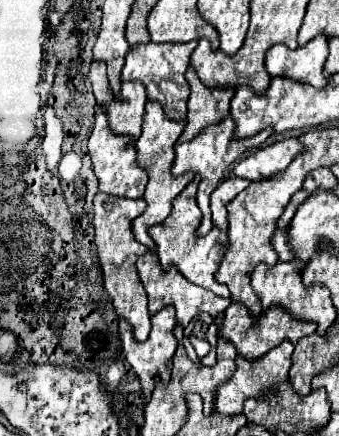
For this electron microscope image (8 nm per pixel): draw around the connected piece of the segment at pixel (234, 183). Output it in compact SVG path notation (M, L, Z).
M231 176L231 178L227 178L227 180L211 194L211 210L213 210L213 224L215 224L215 226L227 228L227 220L225 220L225 218L227 218L227 212L225 212L225 206L227 206L239 192L243 192L247 186L249 186L249 180Z

